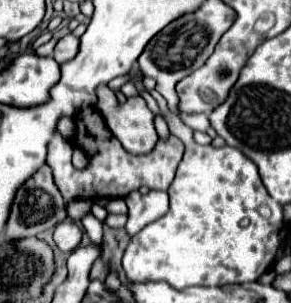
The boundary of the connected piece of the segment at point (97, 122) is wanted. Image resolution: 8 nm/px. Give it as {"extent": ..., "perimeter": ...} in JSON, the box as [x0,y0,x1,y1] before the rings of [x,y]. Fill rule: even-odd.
{"extent":[47,106,183,208],"perimeter":[[[83,106],[77,116],[75,116],[75,136],[71,140],[63,138],[59,132],[55,132],[49,140],[49,150],[47,150],[47,164],[53,170],[53,180],[55,186],[59,188],[65,208],[71,200],[101,200],[101,198],[125,198],[133,190],[139,190],[141,186],[147,186],[149,190],[167,190],[169,184],[173,182],[175,170],[183,158],[183,142],[175,136],[169,138],[159,138],[153,152],[149,154],[129,154],[119,140],[111,134],[107,128],[103,114],[95,106]],[[73,148],[79,148],[87,154],[89,164],[83,170],[73,168],[71,164],[71,154]]]}

